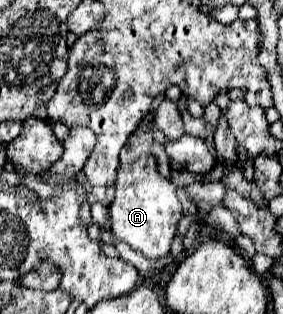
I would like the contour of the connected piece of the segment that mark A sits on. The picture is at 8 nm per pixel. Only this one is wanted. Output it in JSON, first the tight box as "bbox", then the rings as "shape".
{"bbox":[111,123,183,255],"shape":[[[151,123],[139,125],[139,129],[129,137],[127,145],[121,149],[121,155],[119,155],[121,169],[117,173],[117,179],[121,179],[121,185],[117,185],[115,181],[117,195],[111,205],[111,235],[115,239],[129,243],[133,249],[141,251],[143,255],[151,253],[147,249],[153,249],[155,253],[163,251],[167,255],[173,243],[173,235],[177,231],[177,223],[183,217],[183,211],[175,195],[177,185],[173,181],[167,181],[159,173],[155,159],[149,153],[153,145],[151,127],[153,127]]]}

